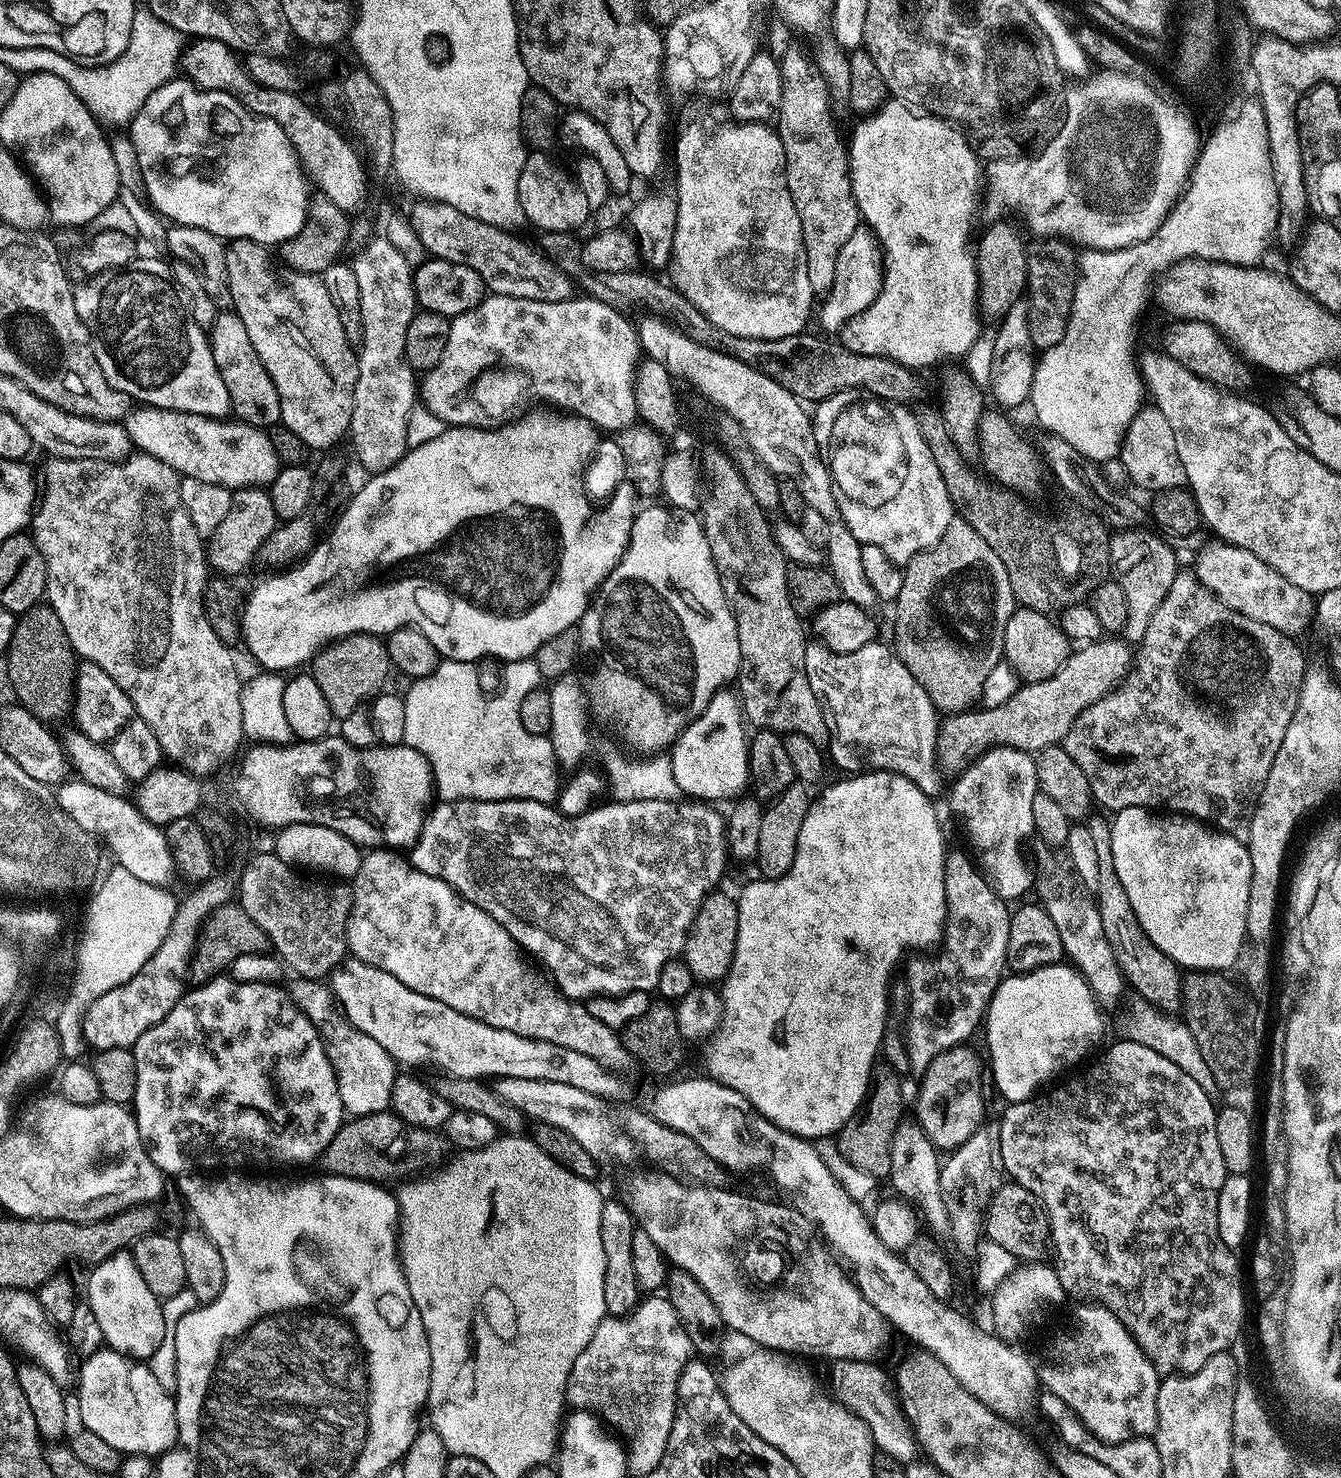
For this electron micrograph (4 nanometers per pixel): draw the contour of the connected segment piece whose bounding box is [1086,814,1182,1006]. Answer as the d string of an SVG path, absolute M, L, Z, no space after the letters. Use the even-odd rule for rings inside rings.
M1095 814L1086 820L1090 835L1094 838L1094 846L1098 853L1098 882L1094 889L1095 906L1102 918L1102 930L1106 934L1106 942L1110 942L1110 950L1114 950L1114 958L1118 962L1125 981L1136 990L1143 1001L1150 1005L1179 1005L1181 969L1150 938L1146 938L1146 930L1142 930L1142 922L1138 922L1138 914L1134 914L1134 906L1130 906L1130 898L1126 894L1122 882L1118 882L1118 874L1114 870L1114 854L1110 854L1109 821Z

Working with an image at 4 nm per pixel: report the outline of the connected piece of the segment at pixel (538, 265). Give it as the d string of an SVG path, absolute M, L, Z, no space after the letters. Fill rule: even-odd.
M416 202L410 213L413 229L429 257L470 266L494 296L530 298L542 302L573 299L572 280L567 271L534 243L527 244L515 231L492 226L462 214L449 204ZM568 275L568 276L567 276Z

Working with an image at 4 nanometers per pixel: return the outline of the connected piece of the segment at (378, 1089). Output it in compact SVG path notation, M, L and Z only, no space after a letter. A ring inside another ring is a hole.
M293 979L292 985L287 985L286 991L291 996L293 1002L298 1005L306 1014L306 1018L310 1018L310 1022L320 1032L320 1039L324 1042L324 1049L332 1063L332 1069L336 1072L336 1081L338 1082L338 1094L342 1098L342 1106L345 1113L349 1117L369 1116L375 1112L389 1111L392 1103L392 1090L394 1088L394 1078L398 1074L398 1064L393 1060L392 1056L382 1048L368 1034L362 1030L356 1029L349 1022L339 1004L336 1003L332 989L327 983L321 982L319 979Z

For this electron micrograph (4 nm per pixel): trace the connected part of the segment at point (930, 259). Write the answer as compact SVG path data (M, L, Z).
M889 98L871 116L861 119L860 125L852 132L852 142L847 145L848 162L852 174L852 193L856 199L856 205L860 211L863 223L876 233L877 239L882 244L886 240L900 240L900 248L904 248L904 240L924 240L924 308L920 312L912 312L912 304L892 288L892 292L885 292L882 288L878 298L866 310L862 310L854 318L850 318L838 333L839 343L843 344L846 350L854 350L854 354L870 354L871 356L888 356L900 364L916 366L919 362L922 367L928 368L947 356L964 356L972 348L972 343L980 336L981 313L978 311L978 285L976 283L976 258L973 245L968 245L968 231L972 228L972 215L978 212L978 197L982 192L982 164L975 152L968 137L959 133L957 127L948 123L947 120L929 118L924 114L914 114L913 109L903 104L898 99Z

